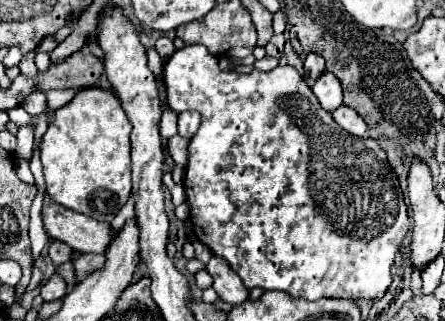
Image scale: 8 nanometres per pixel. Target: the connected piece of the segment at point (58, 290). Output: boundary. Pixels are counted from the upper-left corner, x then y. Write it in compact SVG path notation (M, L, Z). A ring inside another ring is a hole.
M53 274L51 280L47 280L43 286L41 286L41 296L45 302L53 302L53 300L59 300L67 294L67 284L65 280L59 276L59 274Z

